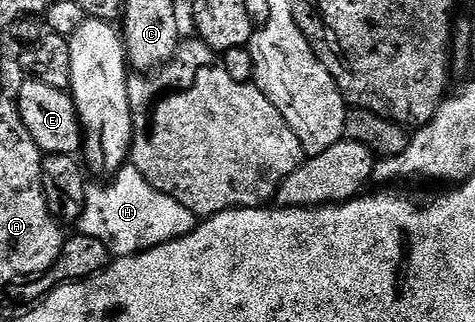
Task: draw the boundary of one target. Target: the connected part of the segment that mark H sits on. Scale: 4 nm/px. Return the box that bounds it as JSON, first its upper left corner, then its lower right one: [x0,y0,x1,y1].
[76,166,200,257]

